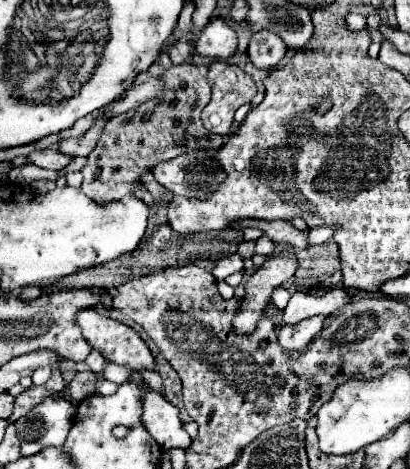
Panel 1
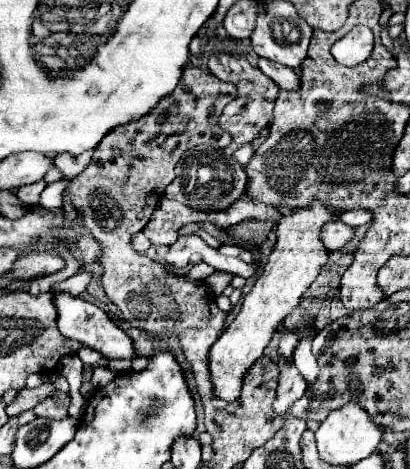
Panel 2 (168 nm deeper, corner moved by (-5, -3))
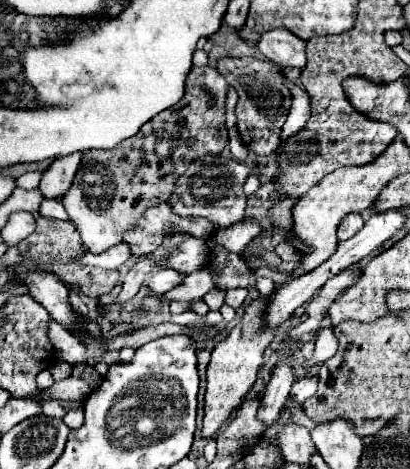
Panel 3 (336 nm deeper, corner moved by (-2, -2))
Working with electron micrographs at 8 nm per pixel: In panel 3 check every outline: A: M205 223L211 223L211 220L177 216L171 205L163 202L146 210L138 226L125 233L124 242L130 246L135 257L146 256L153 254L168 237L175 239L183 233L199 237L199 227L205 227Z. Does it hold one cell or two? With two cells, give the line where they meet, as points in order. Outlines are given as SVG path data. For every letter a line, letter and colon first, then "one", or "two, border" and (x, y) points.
A: one

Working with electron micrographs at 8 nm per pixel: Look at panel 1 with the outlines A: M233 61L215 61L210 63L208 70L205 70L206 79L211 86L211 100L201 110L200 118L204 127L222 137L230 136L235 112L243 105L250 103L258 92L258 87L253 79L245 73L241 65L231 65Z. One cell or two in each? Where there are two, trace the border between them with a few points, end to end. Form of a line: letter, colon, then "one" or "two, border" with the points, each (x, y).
A: one

